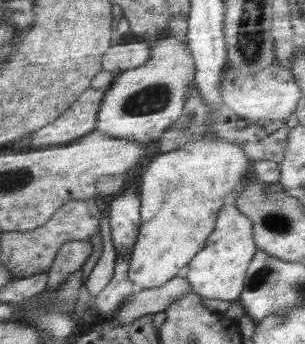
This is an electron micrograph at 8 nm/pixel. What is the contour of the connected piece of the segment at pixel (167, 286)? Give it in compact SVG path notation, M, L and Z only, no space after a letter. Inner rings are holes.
M175 277L160 287L137 290L133 297L111 317L98 317L97 322L115 320L120 324L131 324L135 319L148 314L160 313L167 309L173 301L184 297L191 291L191 285L186 278Z

